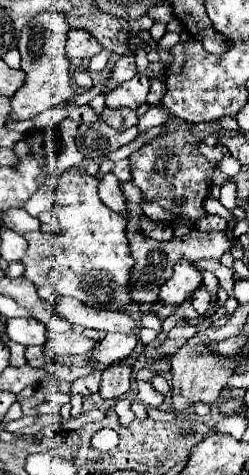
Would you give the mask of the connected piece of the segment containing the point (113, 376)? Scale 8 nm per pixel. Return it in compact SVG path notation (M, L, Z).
M116 363L108 369L102 371L102 381L100 381L100 395L104 399L118 399L126 391L130 391L130 377L134 373L132 365Z

